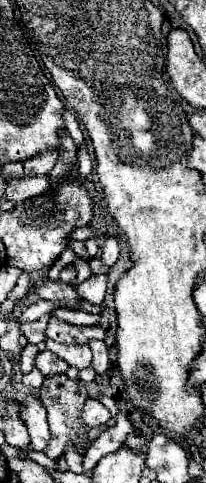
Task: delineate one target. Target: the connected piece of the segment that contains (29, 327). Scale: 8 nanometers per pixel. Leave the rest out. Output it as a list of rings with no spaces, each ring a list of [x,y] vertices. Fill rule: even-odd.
[[[42,315],[38,321],[32,321],[32,323],[22,323],[20,325],[20,331],[22,331],[22,335],[28,339],[28,343],[40,343],[40,341],[44,341],[46,339],[46,335],[44,335],[44,331],[46,331],[46,327],[48,327],[48,319],[50,319],[50,315]]]

